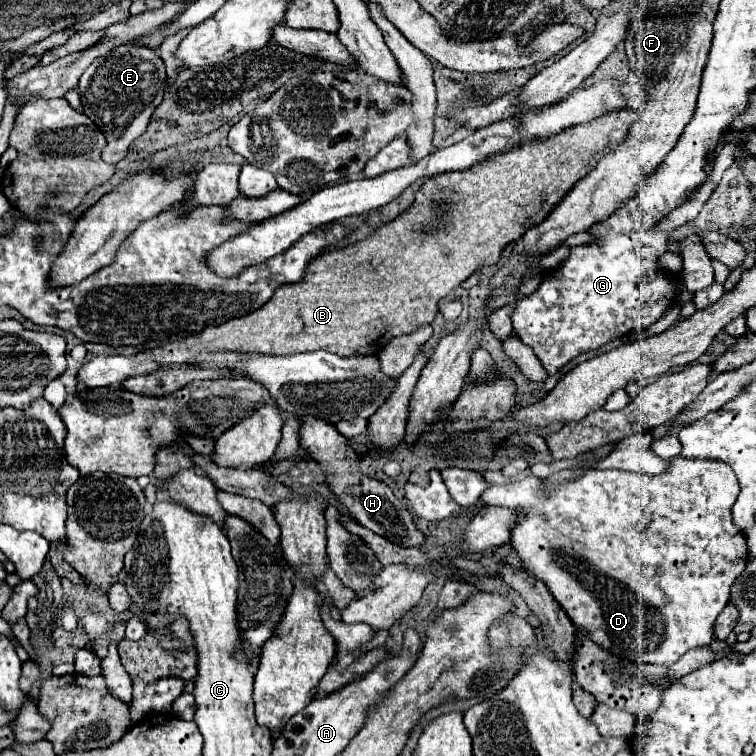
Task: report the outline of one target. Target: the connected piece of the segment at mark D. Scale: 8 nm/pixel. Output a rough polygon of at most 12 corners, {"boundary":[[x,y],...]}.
{"boundary":[[719,462],[587,470],[511,546],[623,660],[713,642],[747,562]]}

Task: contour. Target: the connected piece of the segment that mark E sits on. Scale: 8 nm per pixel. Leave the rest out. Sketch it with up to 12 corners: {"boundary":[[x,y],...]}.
{"boundary":[[119,46],[79,80],[83,112],[117,164],[167,90],[165,64]]}

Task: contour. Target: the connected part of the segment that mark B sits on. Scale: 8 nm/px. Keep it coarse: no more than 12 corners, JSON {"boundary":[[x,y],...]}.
{"boundary":[[629,108],[431,176],[261,310],[139,352],[123,390],[201,354],[379,354],[541,224]]}

